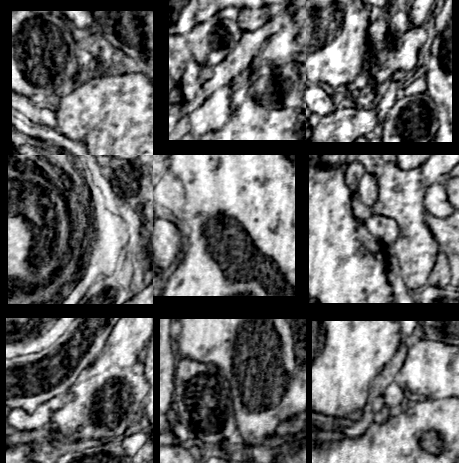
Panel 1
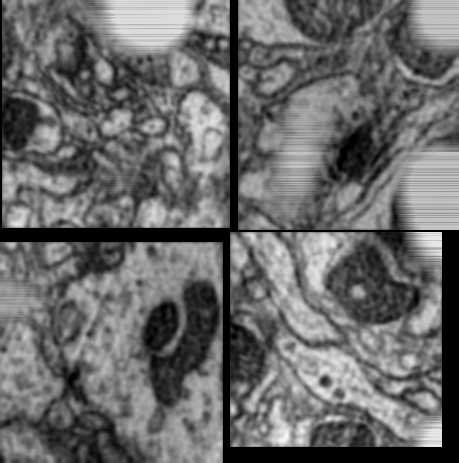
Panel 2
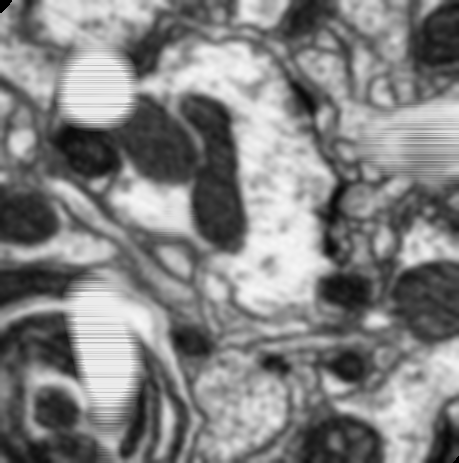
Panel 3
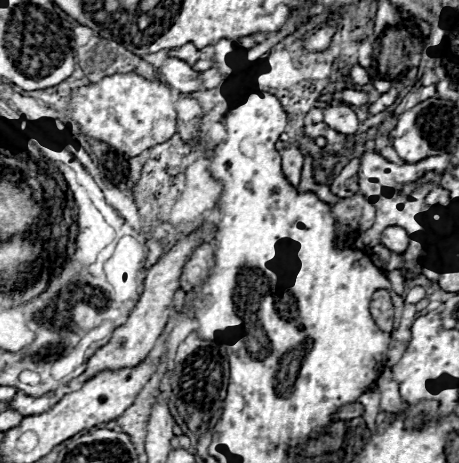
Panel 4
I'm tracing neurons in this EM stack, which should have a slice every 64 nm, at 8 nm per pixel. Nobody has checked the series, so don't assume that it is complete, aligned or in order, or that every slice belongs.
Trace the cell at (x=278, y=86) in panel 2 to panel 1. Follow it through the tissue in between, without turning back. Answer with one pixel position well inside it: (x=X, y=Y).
(x=175, y=50)

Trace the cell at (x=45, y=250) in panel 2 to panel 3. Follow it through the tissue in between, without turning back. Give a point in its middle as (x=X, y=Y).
(x=325, y=117)

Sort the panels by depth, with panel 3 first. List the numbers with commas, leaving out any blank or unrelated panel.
3, 1, 4, 2

